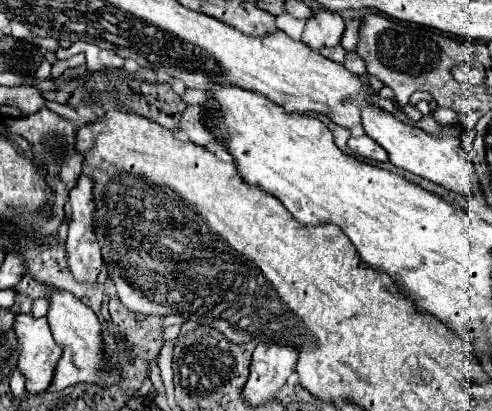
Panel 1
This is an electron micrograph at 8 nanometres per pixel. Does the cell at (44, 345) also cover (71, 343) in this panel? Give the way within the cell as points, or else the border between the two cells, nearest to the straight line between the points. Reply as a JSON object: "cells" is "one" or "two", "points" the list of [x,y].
{"cells":"two","points":[[45,392],[53,380],[57,363],[62,357],[62,347],[54,340],[47,317]]}

